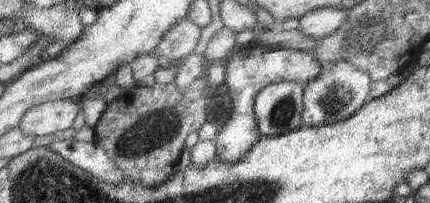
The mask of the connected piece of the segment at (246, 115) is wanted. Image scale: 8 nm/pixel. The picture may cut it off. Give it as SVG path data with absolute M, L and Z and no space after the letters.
M257 45L233 53L228 57L226 67L226 88L232 97L233 113L216 134L218 157L223 163L236 164L244 161L254 144L261 138L255 99L267 85L283 81L297 81L306 85L319 77L322 71L320 60L312 52L293 50L278 46Z

